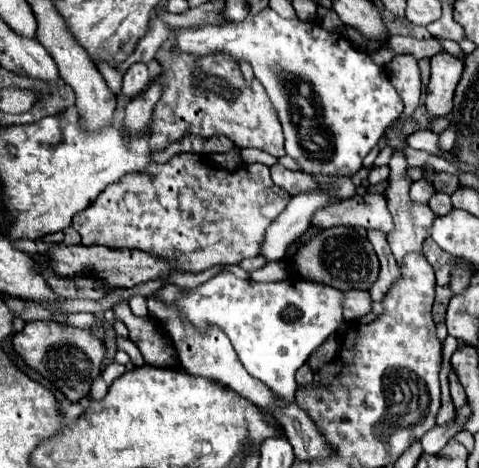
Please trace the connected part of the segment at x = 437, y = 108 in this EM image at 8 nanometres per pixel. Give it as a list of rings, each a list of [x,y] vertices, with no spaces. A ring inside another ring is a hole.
[[[446,51],[432,57],[432,77],[426,87],[426,111],[430,117],[444,117],[452,111],[452,97],[462,69],[460,59]]]

